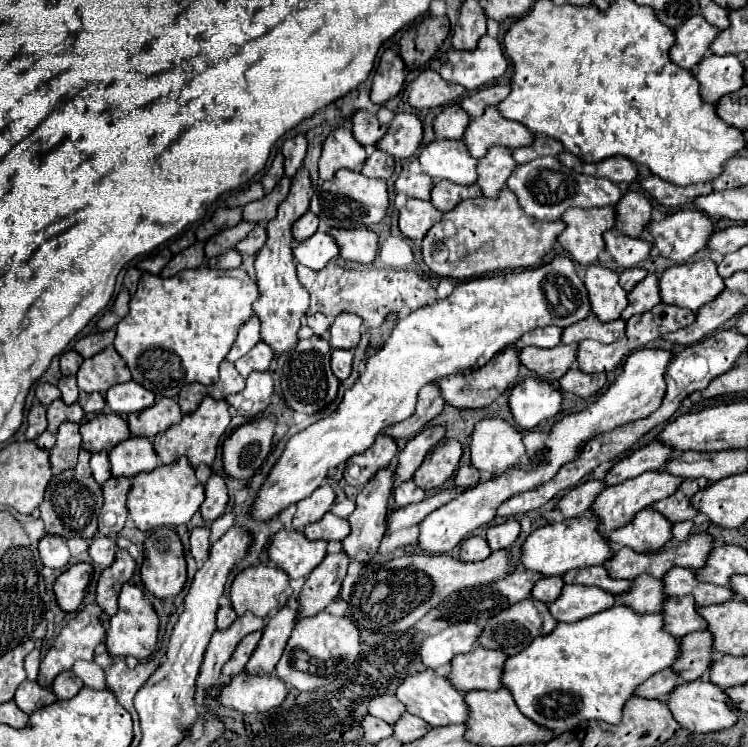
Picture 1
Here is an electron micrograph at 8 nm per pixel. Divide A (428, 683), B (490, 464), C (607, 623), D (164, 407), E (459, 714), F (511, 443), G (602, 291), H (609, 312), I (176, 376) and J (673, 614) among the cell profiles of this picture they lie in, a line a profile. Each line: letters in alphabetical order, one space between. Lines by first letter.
A E
B F
C
D
G H
I
J

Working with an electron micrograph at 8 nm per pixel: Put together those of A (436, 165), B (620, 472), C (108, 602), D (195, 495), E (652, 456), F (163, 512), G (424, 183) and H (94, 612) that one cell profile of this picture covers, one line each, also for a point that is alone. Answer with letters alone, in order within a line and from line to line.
A
B E
C
D F
G
H

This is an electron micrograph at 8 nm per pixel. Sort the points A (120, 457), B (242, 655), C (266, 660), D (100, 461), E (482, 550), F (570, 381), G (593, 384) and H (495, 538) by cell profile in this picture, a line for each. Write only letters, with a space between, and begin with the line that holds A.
A
B
C
D
E
F G
H

